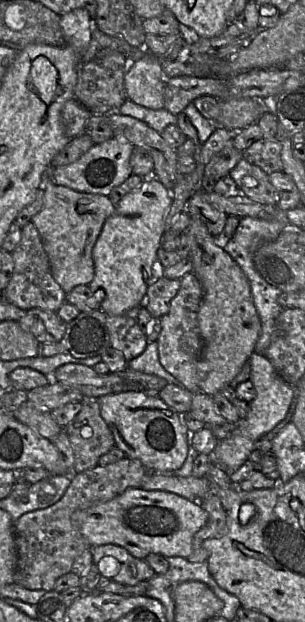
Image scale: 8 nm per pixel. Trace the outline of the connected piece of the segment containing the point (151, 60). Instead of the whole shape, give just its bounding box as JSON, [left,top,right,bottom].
[125,52,164,109]

